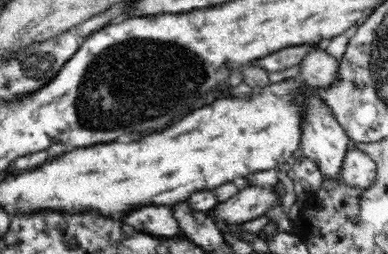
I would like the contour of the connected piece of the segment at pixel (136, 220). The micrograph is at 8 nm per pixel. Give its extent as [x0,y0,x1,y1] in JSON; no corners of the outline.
[121,206,185,238]

